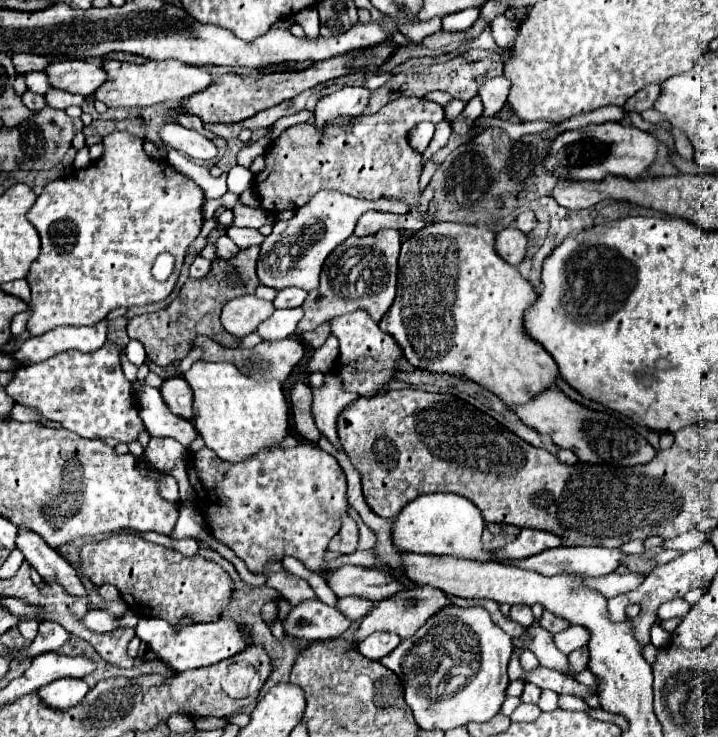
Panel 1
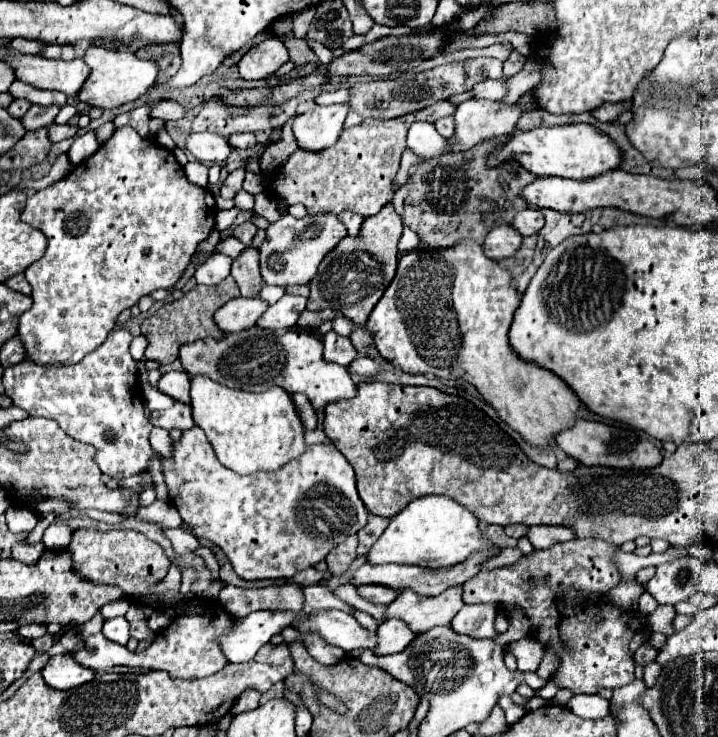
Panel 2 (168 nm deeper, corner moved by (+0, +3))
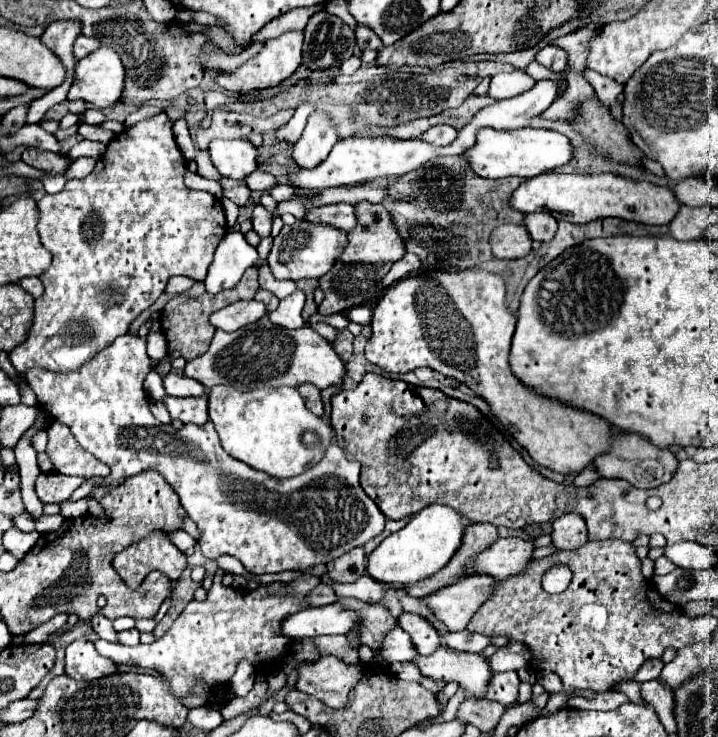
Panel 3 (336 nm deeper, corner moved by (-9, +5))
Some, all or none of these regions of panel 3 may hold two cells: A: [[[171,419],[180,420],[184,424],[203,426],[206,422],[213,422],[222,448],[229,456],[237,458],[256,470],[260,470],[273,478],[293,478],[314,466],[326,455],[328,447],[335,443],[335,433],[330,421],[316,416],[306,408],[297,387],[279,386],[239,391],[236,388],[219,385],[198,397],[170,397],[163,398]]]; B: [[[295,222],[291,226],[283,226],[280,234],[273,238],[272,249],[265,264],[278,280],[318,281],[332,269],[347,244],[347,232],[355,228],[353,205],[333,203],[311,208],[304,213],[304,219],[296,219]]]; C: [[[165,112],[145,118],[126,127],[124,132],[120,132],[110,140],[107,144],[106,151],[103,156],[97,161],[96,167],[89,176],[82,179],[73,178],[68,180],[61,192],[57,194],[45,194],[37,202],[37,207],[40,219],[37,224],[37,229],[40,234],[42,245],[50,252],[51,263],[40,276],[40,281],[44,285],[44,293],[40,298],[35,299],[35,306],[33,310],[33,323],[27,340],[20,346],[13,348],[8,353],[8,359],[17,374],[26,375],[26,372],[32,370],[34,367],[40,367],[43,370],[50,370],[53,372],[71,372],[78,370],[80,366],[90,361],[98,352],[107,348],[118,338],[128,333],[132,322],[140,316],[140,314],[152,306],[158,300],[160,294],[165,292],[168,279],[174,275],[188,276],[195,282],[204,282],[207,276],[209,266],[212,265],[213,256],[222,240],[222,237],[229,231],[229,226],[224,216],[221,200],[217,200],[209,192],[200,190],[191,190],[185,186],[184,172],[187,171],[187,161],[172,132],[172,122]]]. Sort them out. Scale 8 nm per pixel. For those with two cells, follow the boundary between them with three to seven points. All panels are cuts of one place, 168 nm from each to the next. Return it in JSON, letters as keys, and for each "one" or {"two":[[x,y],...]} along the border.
{"A":{"two":[[207,393],[208,407],[209,420]]},"B":{"two":[[303,219],[312,223],[336,227],[346,233]]},"C":"one"}

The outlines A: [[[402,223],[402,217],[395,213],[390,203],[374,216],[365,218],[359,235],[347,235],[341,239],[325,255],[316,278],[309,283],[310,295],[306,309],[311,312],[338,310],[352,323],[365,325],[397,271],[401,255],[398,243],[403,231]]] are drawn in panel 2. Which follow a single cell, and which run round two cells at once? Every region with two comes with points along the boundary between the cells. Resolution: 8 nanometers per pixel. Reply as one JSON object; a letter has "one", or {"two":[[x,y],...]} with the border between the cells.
{"A":"one"}

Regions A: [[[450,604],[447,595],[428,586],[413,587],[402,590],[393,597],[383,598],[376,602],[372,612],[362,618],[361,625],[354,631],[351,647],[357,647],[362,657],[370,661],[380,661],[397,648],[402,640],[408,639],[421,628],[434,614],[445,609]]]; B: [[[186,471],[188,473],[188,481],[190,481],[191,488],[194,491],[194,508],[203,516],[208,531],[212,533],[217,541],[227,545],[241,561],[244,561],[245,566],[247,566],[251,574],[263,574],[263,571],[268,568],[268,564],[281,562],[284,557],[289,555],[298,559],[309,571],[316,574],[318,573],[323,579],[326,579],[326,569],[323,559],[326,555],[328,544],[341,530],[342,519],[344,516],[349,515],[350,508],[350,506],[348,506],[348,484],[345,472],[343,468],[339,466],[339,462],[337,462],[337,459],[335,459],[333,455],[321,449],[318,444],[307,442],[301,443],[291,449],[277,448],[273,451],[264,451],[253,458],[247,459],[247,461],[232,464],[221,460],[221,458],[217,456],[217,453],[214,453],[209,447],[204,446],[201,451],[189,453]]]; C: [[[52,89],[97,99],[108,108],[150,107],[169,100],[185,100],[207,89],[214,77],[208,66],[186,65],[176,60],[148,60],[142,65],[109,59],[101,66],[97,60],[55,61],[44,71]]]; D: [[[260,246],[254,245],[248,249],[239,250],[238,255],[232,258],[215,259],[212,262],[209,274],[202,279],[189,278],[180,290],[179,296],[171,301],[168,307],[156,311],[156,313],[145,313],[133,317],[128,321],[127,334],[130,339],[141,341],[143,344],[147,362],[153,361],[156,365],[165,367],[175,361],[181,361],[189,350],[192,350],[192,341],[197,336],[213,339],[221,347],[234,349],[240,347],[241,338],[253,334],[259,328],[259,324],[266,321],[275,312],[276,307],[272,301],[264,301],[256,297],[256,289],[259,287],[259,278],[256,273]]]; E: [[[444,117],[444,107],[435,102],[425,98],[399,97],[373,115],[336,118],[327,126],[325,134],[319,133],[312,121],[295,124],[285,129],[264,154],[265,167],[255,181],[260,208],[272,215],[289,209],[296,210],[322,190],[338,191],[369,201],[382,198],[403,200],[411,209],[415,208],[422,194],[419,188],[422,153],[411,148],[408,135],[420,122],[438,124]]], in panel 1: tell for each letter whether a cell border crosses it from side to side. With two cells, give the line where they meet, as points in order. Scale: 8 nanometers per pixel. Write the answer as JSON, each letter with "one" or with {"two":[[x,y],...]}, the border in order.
{"A":{"two":[[401,640],[394,632],[375,631],[367,636],[357,647]]},"B":"one","C":{"two":[[102,66],[106,76],[92,96]]},"D":{"two":[[254,295],[245,294],[232,298],[222,308],[219,315],[222,326],[240,338]]},"E":"one"}

